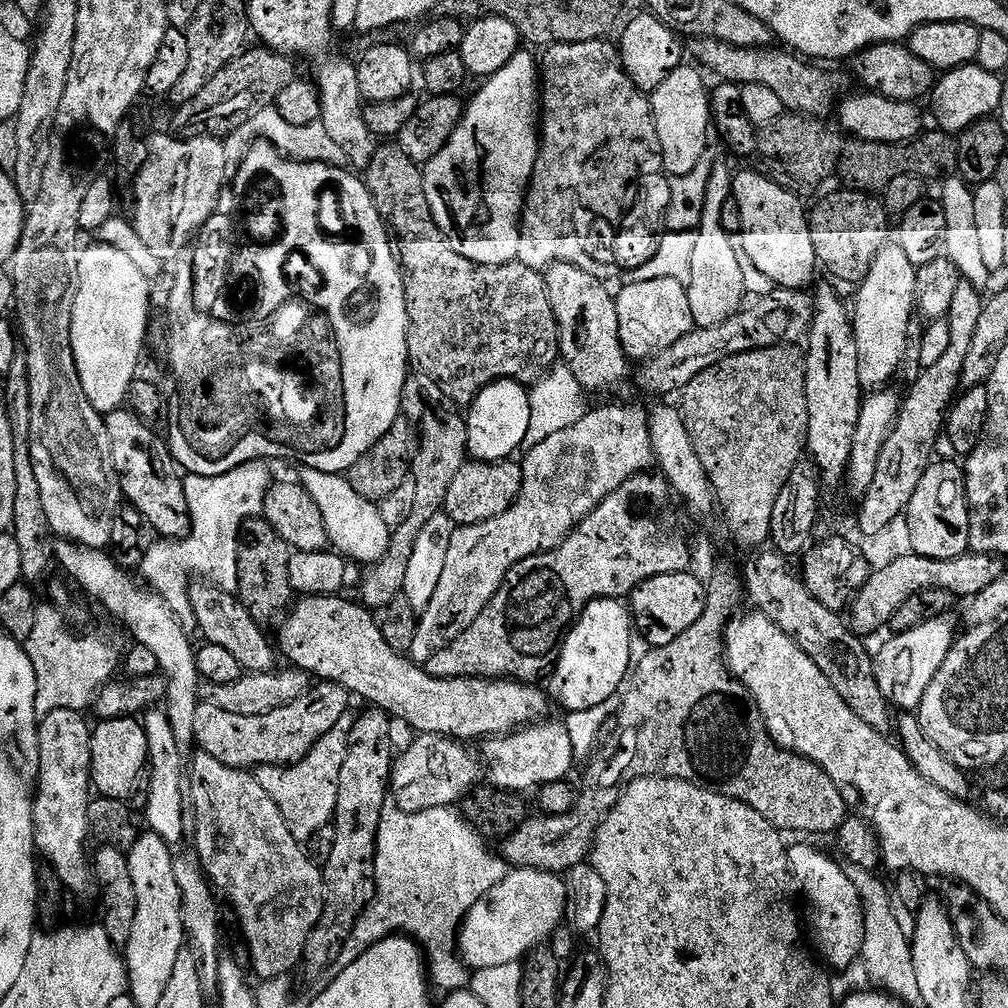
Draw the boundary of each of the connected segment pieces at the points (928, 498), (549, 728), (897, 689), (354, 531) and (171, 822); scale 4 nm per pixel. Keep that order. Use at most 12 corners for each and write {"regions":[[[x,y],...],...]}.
{"regions":[[[959,463],[928,465],[910,498],[908,544],[926,558],[969,551]],[[567,723],[483,741],[495,787],[528,794],[569,775]],[[951,615],[897,632],[874,656],[878,690],[916,710],[957,639]],[[304,468],[329,545],[371,566],[388,549],[379,507],[343,475]],[[167,711],[143,713],[150,782],[147,827],[184,836],[186,756]]]}

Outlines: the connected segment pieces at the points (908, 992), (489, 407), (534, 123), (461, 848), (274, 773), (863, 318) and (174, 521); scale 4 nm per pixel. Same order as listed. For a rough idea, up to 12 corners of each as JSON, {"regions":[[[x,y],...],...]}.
{"regions":[[[853,864],[864,906],[859,963],[879,991],[920,999],[912,942],[893,893]],[[496,380],[467,409],[468,450],[504,462],[524,448],[529,389]],[[516,53],[423,165],[462,258],[511,264],[540,153],[538,60]],[[385,807],[337,969],[388,936],[463,992],[464,917],[508,877],[455,807]],[[351,715],[302,758],[255,769],[290,834],[311,841],[336,815]],[[885,246],[850,315],[861,389],[895,377],[916,270]],[[104,416],[123,499],[165,540],[191,533],[184,476],[153,425]]]}

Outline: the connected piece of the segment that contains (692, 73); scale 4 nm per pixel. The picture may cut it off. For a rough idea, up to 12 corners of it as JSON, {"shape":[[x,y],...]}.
{"shape":[[676,68],[651,93],[669,177],[709,151],[709,85]]}

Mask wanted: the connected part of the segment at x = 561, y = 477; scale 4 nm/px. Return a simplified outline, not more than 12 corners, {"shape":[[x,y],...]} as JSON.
{"shape":[[640,408],[527,449],[510,510],[454,528],[411,659],[427,665],[515,564],[653,467]]}

